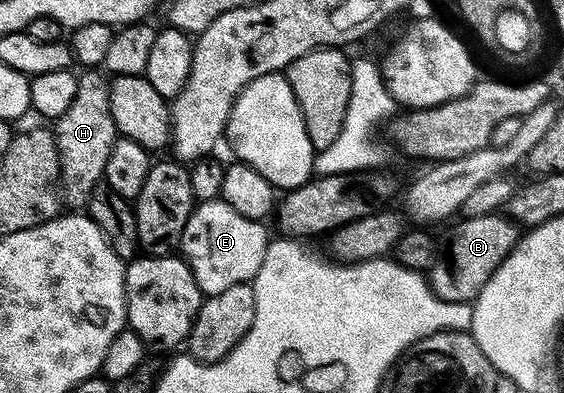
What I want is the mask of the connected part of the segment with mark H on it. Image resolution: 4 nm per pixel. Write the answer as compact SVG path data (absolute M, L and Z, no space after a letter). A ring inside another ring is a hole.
M83 70L78 73L73 102L69 102L69 110L65 110L65 114L54 121L53 131L59 155L62 203L66 207L68 204L71 210L86 209L93 186L103 180L105 162L109 162L109 150L113 150L117 139L113 114L109 114L109 80L102 71Z

